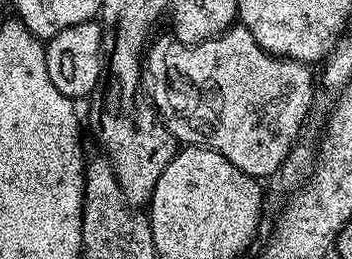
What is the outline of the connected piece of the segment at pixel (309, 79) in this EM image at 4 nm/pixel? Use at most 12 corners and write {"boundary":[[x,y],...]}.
{"boundary":[[241,26],[144,52],[182,146],[273,177],[314,104],[311,65]]}

